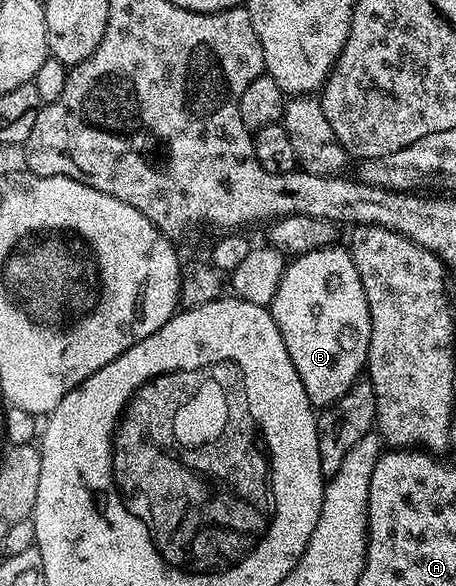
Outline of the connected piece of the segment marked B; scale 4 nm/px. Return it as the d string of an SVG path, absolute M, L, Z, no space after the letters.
M329 245L295 256L285 266L284 275L270 304L272 319L282 333L286 353L290 353L290 361L294 361L294 369L298 369L298 377L302 377L306 397L310 397L316 409L337 403L352 388L365 370L370 349L372 318L366 305L366 293L362 289L362 277L358 277L351 250L347 246L340 246Z

